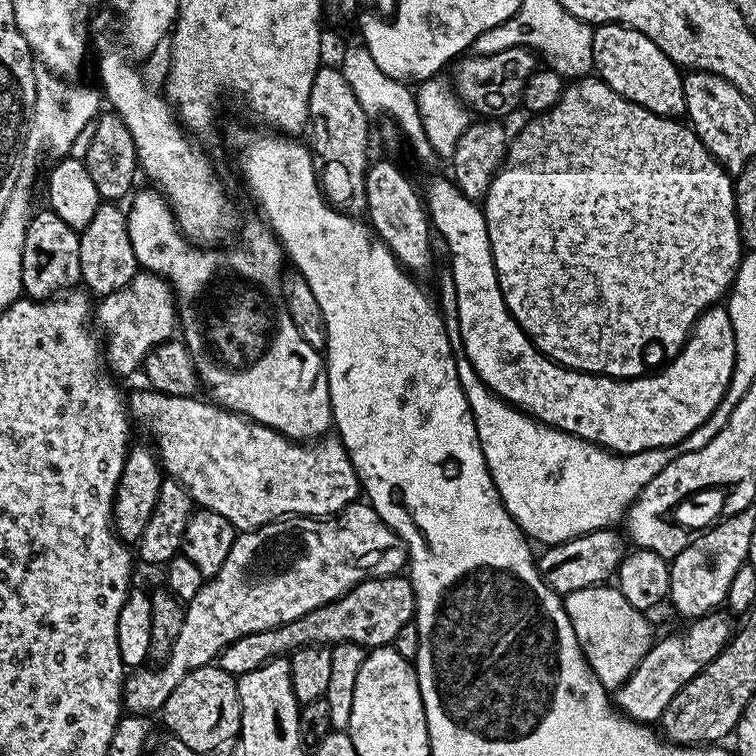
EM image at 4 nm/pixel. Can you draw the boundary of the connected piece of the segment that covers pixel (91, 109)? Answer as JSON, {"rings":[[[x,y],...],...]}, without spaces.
{"rings":[[[43,66],[36,68],[36,101],[32,107],[30,123],[26,129],[24,152],[32,160],[40,156],[49,148],[53,157],[64,158],[69,155],[72,143],[80,136],[80,131],[89,127],[90,121],[97,115],[102,104],[99,91],[83,92],[76,82],[66,82],[65,77],[56,75],[55,72]]]}

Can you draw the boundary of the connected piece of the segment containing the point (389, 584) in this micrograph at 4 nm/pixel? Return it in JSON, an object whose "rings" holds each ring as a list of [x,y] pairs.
{"rings":[[[407,575],[373,576],[334,602],[318,606],[294,622],[286,622],[270,630],[258,630],[258,634],[246,634],[230,642],[220,651],[218,667],[239,678],[250,674],[250,670],[258,670],[258,666],[267,660],[291,654],[307,644],[361,644],[366,650],[382,648],[391,645],[402,626],[413,623],[415,614],[416,595]]]}

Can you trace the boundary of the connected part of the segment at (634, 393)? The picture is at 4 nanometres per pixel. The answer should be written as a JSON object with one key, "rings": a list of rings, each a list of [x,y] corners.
{"rings":[[[448,178],[430,181],[422,188],[422,199],[435,235],[440,237],[449,232],[444,240],[452,255],[450,269],[457,291],[459,347],[466,350],[470,366],[474,366],[478,378],[495,396],[549,428],[570,432],[579,440],[589,440],[591,444],[599,444],[622,456],[645,452],[648,448],[676,448],[690,434],[694,434],[694,430],[698,430],[710,414],[714,414],[718,402],[722,402],[730,386],[730,374],[734,374],[734,326],[730,326],[727,307],[713,306],[700,313],[680,353],[669,364],[649,375],[613,378],[566,368],[543,356],[510,314],[498,282],[488,233],[483,230],[469,232],[471,228],[479,229],[483,225],[483,207],[477,201],[466,198],[466,194],[462,194],[462,190],[458,190]]]}

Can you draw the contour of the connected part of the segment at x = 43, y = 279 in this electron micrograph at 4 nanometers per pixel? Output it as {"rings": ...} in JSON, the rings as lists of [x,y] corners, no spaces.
{"rings":[[[50,210],[37,211],[29,219],[28,233],[22,250],[23,295],[33,300],[46,300],[81,283],[78,246],[80,232],[66,226],[58,214]]]}

